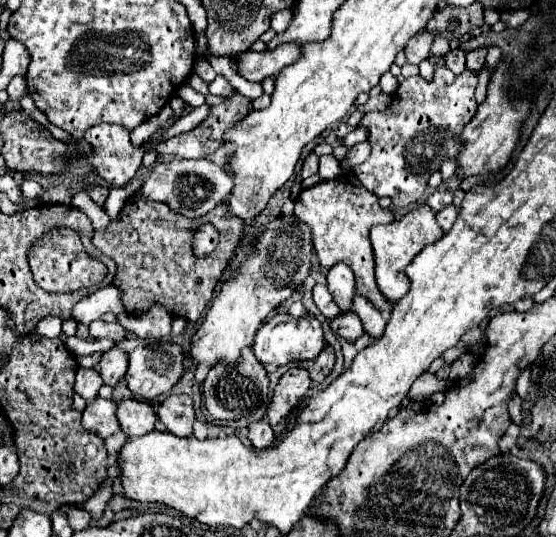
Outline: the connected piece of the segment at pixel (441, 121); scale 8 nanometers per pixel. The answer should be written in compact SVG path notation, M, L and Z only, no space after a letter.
M442 65L436 67L432 81L424 81L420 75L404 79L386 111L366 113L360 123L368 129L368 143L372 145L368 161L352 167L362 185L378 197L390 197L394 207L420 201L430 175L440 169L440 161L446 157L458 159L460 131L476 113L476 83L478 77L472 71L454 75Z

